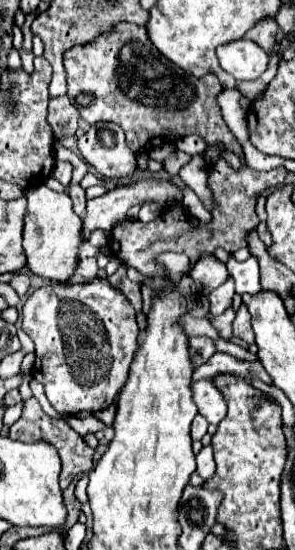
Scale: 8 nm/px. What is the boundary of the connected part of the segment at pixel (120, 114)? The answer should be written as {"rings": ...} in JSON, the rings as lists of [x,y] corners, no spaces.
{"rings":[[[118,23],[114,29],[100,33],[90,43],[72,47],[64,57],[64,67],[68,73],[68,97],[72,105],[80,111],[80,117],[88,123],[98,121],[118,123],[126,133],[126,145],[132,153],[140,155],[160,143],[172,143],[186,135],[198,135],[206,141],[208,147],[220,145],[226,151],[242,155],[242,147],[228,129],[228,125],[224,123],[220,107],[216,103],[216,95],[222,91],[218,77],[214,73],[208,73],[202,79],[190,79],[188,73],[184,73],[178,65],[174,65],[154,49],[152,41],[146,35],[146,27]]]}

